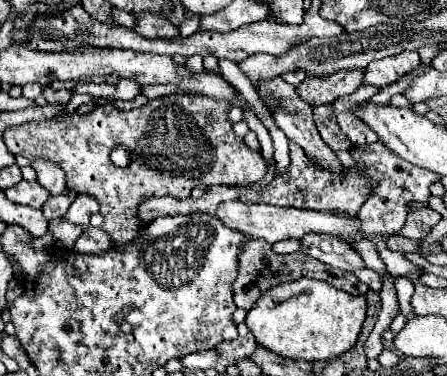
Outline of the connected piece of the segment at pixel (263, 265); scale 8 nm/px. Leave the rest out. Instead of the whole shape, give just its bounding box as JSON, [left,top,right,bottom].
[234,240,370,310]

